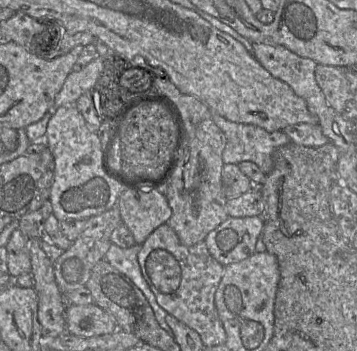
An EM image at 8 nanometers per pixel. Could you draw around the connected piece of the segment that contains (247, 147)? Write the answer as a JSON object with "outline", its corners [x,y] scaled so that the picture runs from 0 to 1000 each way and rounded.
{"outline":[[[591,319],[591,339],[633,393],[622,439],[627,467],[697,459],[754,496],[765,481],[765,433],[815,405],[793,373],[751,376],[714,356],[650,348],[602,319]]]}

